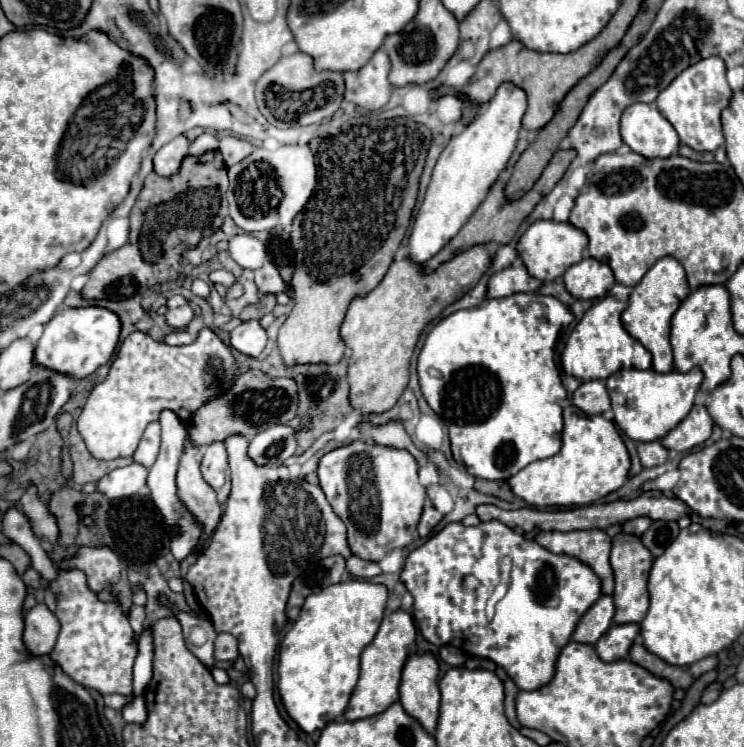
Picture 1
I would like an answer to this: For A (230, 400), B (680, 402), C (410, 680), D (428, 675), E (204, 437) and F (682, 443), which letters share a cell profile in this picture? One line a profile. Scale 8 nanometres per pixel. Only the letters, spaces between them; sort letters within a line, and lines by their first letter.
A E
B
C D
F

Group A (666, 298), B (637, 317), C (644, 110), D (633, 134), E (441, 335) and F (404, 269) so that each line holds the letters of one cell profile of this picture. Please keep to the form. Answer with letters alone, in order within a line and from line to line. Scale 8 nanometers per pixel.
A B
C D
E
F

